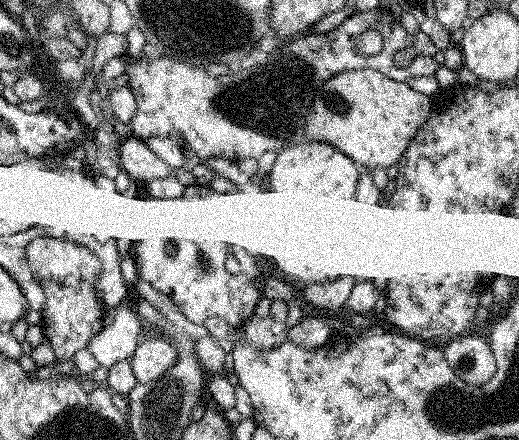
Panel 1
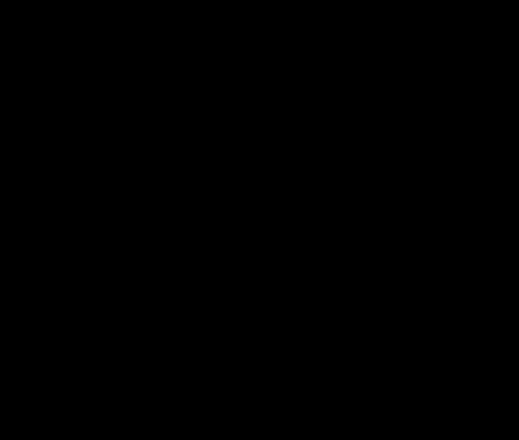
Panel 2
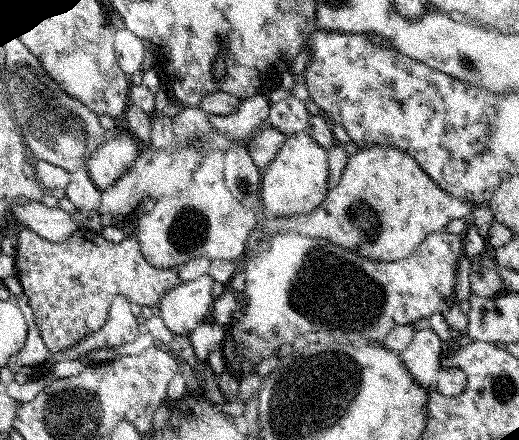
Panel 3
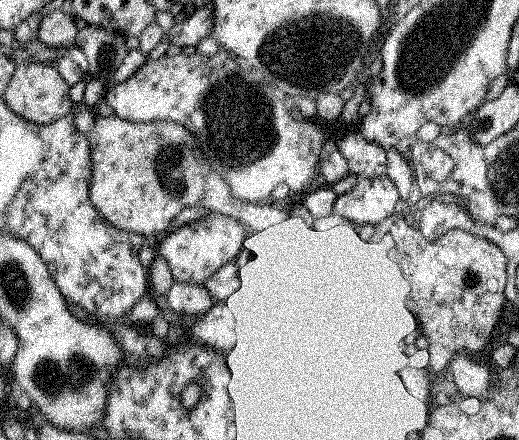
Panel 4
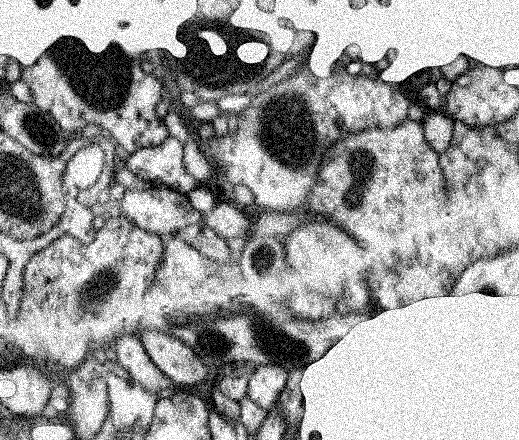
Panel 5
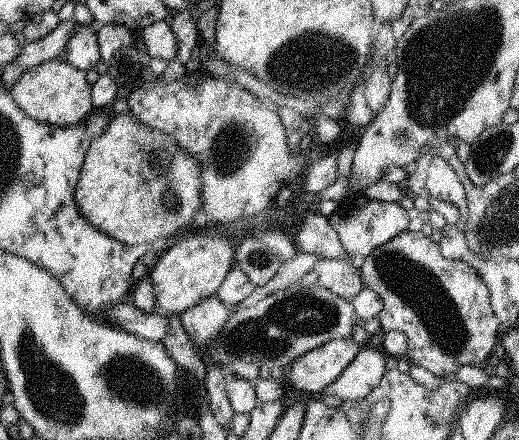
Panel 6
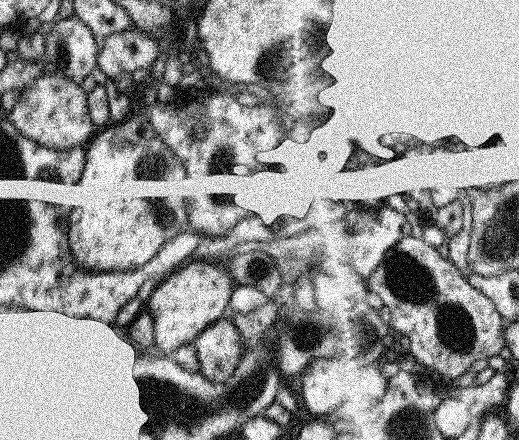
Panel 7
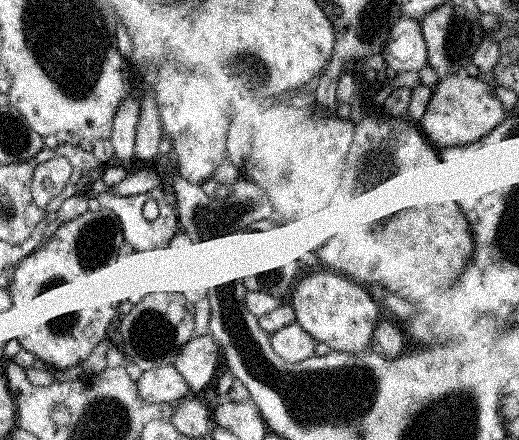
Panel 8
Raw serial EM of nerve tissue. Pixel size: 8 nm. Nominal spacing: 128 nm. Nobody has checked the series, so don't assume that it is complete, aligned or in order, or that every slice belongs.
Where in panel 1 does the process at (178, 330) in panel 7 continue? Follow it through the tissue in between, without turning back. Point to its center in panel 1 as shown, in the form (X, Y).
(310, 176)

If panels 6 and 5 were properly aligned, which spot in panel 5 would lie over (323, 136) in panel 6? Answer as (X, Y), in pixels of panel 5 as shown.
(206, 132)

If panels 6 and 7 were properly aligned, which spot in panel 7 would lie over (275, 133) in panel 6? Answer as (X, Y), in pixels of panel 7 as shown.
(272, 127)

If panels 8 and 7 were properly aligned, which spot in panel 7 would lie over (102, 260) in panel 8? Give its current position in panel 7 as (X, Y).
(404, 297)

